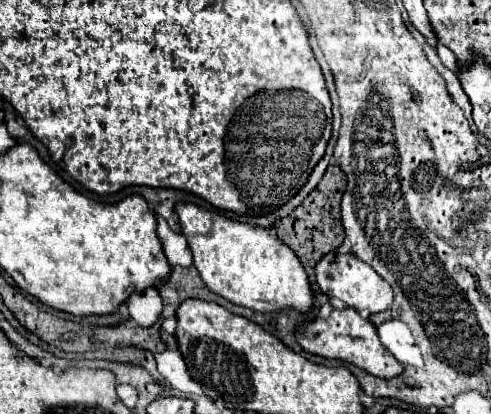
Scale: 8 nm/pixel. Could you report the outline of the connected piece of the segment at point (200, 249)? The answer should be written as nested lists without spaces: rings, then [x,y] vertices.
[[[177,204],[175,212],[193,252],[193,264],[211,292],[257,312],[311,310],[313,292],[299,258],[279,238],[271,236],[269,230],[229,222],[217,212],[209,212],[195,204]]]

